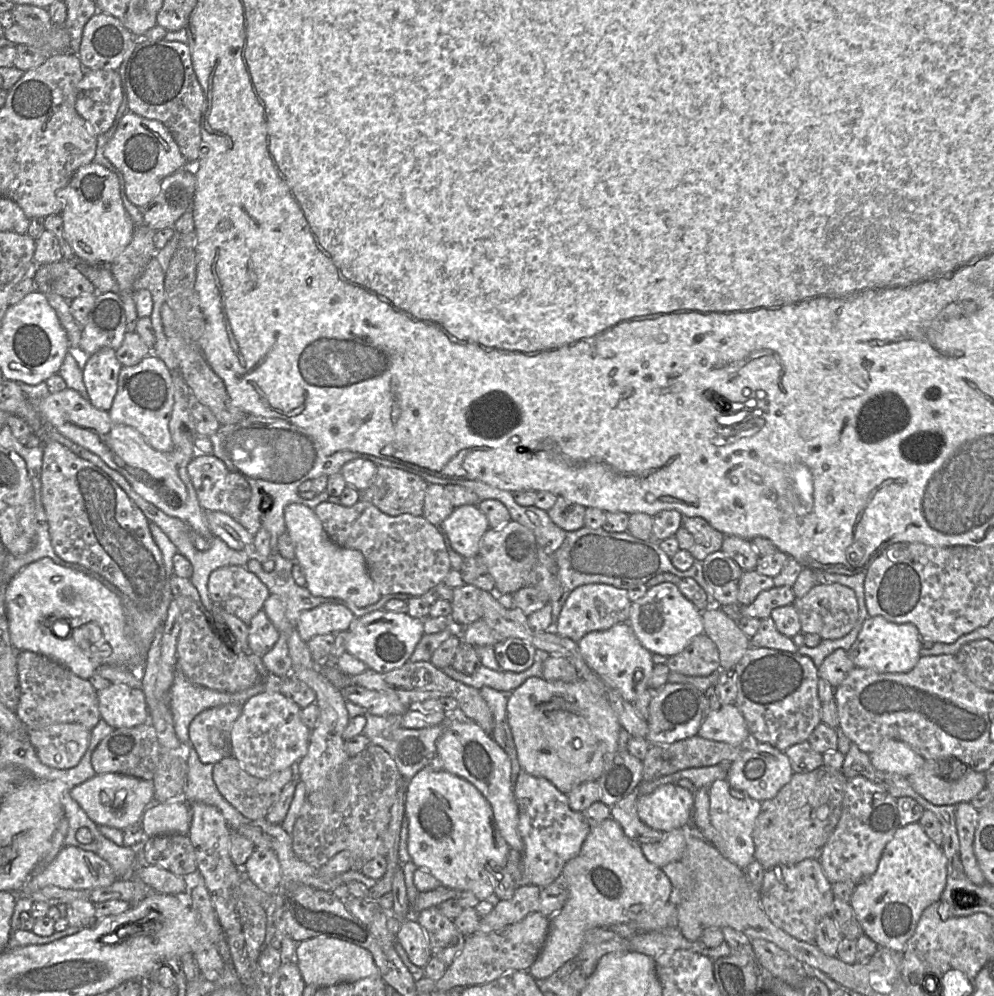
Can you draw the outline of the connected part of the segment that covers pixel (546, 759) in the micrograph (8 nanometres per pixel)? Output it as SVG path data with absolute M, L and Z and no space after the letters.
M528 678L511 691L507 702L507 719L522 770L546 778L564 794L582 782L597 781L608 758L618 750L621 724L615 712L604 696L595 694L580 678L573 682Z

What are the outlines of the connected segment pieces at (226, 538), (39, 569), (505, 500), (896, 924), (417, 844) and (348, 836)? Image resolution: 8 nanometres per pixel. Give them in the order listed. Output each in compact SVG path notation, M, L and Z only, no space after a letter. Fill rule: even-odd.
M207 511L206 518L215 537L222 539L230 548L246 551L250 558L257 558L254 552L254 536L238 519L220 511Z
M48 557L41 558L24 567L10 580L5 606L10 643L14 648L43 655L82 679L88 680L102 665L131 669L144 666L144 653L140 653L127 634L120 597L100 577L88 571L68 569ZM91 623L103 631L106 644L87 645L85 639L78 638L84 633L85 625Z
M451 479L449 484L458 484L473 491L480 501L488 499L500 501L508 509L511 520L533 532L537 541L538 556L528 575L528 586L525 587L534 587L548 594L548 604L552 607L554 632L567 598L577 587L582 585L603 583L629 590L637 584L646 584L659 574L671 572L681 578L693 578L705 593L706 590L710 590L703 574L703 561L695 560L690 569L678 570L668 554L660 547L659 541L654 538L642 540L634 537L628 531L609 532L603 527L592 529L584 526L575 531L567 531L555 524L547 511L535 505L527 507L519 505L510 491L493 487L481 481L466 479Z
M919 822L900 826L887 843L877 870L856 884L850 905L866 936L879 947L902 953L924 910L941 899L947 882L947 858Z
M425 767L408 782L405 816L408 819L408 852L417 868L427 869L442 885L448 888L472 892L480 901L487 901L486 899L494 894L495 876L492 875L492 869L502 871L502 868L506 867L510 847L500 834L490 803L472 783L445 770L435 771L430 767Z
M370 744L357 755L350 756L337 771L331 771L328 774L323 787L306 796L292 832L293 850L296 856L320 868L339 852L348 850L353 858L351 871L357 872L361 872L363 866L376 856L386 857L385 833L400 778L401 774L395 761L380 746Z

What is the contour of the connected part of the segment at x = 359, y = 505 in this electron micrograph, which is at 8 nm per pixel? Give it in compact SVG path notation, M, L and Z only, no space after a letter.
M359 500L349 507L326 501L317 505L314 511L332 542L343 548L356 549L362 552L369 575L381 596L405 593L411 598L420 597L439 583L444 582L446 575L452 569L440 527L431 524L424 516L411 514L390 516L380 511L372 503L363 500Z

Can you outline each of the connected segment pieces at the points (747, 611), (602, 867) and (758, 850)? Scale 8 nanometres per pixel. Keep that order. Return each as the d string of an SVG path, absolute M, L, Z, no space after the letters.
M790 586L775 587L764 590L749 605L738 605L741 616L755 617L760 620L768 618L773 609L790 605L795 600Z
M611 817L590 828L579 853L564 865L555 882L567 889L568 899L564 907L549 918L544 946L528 970L536 980L549 978L577 956L589 929L635 921L667 902L674 903L670 879L645 858L640 844L627 837L621 825Z
M825 765L810 772L794 773L774 798L761 802L753 831L755 860L765 870L781 864L796 864L809 858L820 860L840 820L847 781L842 770Z

